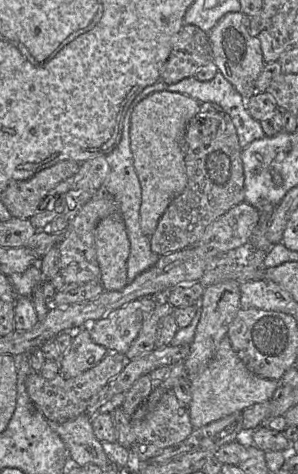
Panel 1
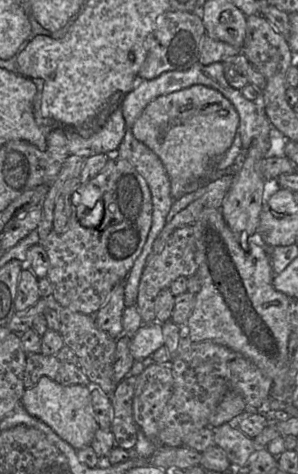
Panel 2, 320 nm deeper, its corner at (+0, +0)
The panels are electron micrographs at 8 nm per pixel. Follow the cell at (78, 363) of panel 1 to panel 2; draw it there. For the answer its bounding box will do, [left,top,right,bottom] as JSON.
[95,281,125,339]

